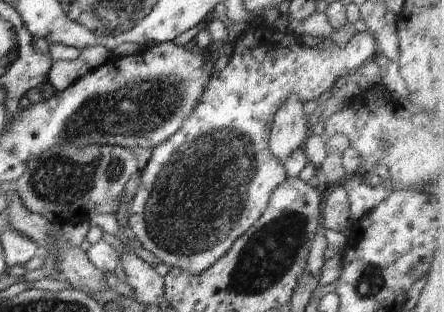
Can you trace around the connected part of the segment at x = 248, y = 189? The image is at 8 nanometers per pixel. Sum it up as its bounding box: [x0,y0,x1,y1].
[128,23,377,274]

